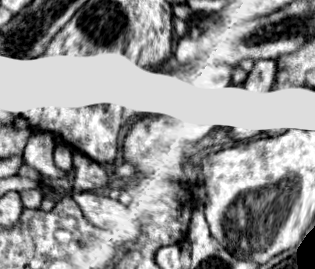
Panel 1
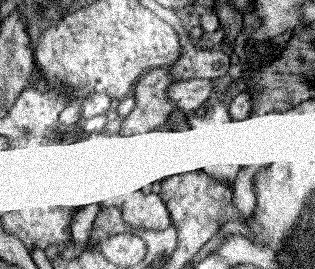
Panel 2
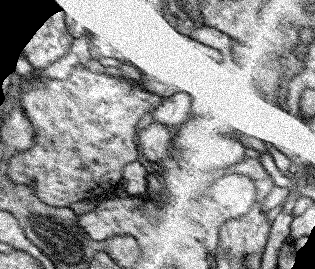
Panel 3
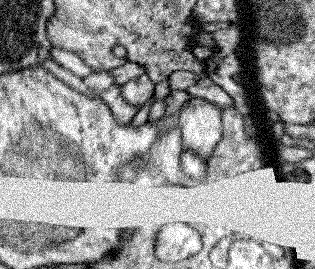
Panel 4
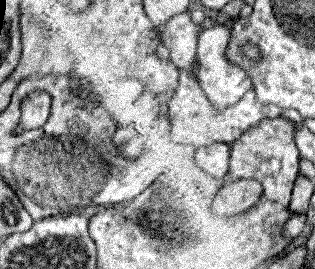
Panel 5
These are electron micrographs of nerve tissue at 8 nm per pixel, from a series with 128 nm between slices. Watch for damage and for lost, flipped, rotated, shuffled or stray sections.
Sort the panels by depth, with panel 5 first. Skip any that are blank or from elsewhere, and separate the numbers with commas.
5, 4, 3, 2, 1

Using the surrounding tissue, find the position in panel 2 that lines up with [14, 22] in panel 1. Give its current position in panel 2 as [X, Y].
[18, 0]

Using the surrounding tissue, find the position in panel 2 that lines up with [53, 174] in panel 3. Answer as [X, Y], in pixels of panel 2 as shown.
[61, 37]

